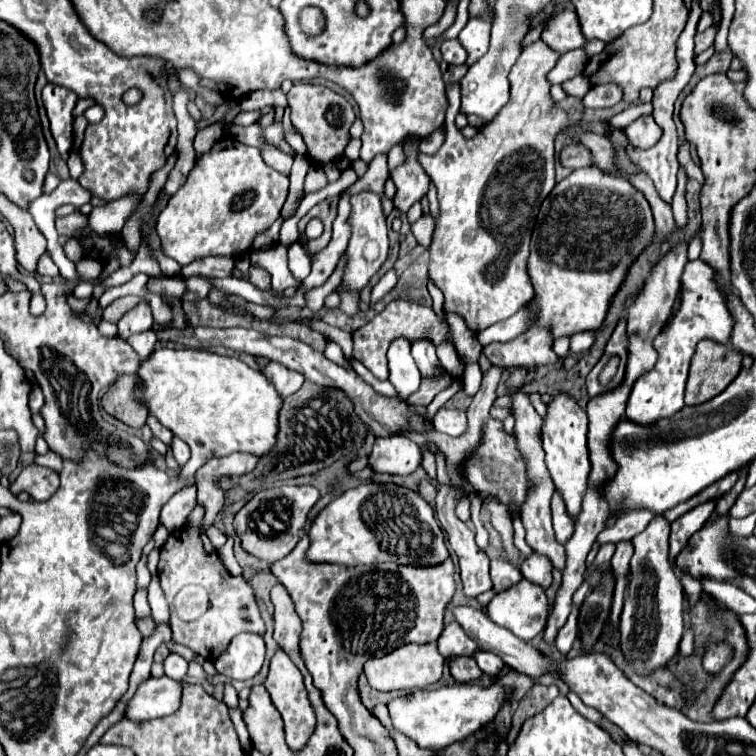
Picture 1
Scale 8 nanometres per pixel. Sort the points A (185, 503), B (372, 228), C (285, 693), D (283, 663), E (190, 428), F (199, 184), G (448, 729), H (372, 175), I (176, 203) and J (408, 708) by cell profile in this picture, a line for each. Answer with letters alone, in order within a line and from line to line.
A
B
C D
E
F I
G J
H

